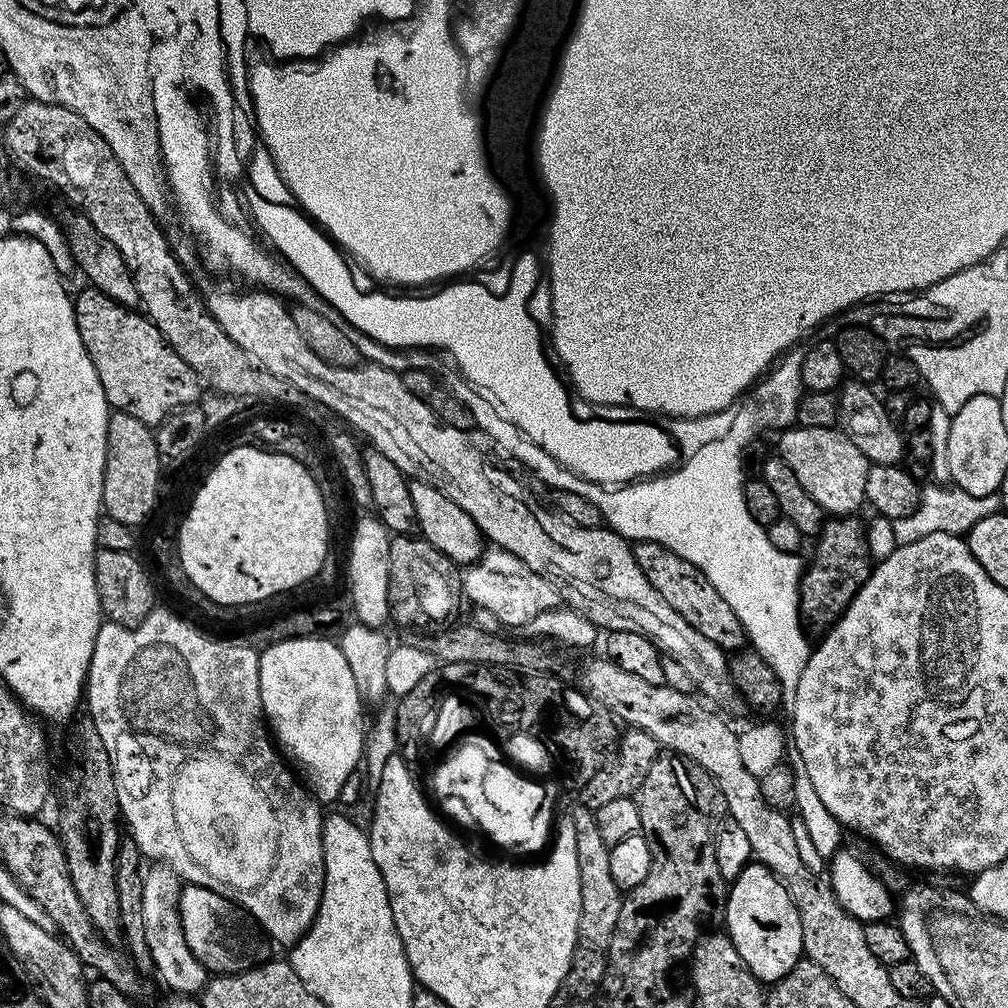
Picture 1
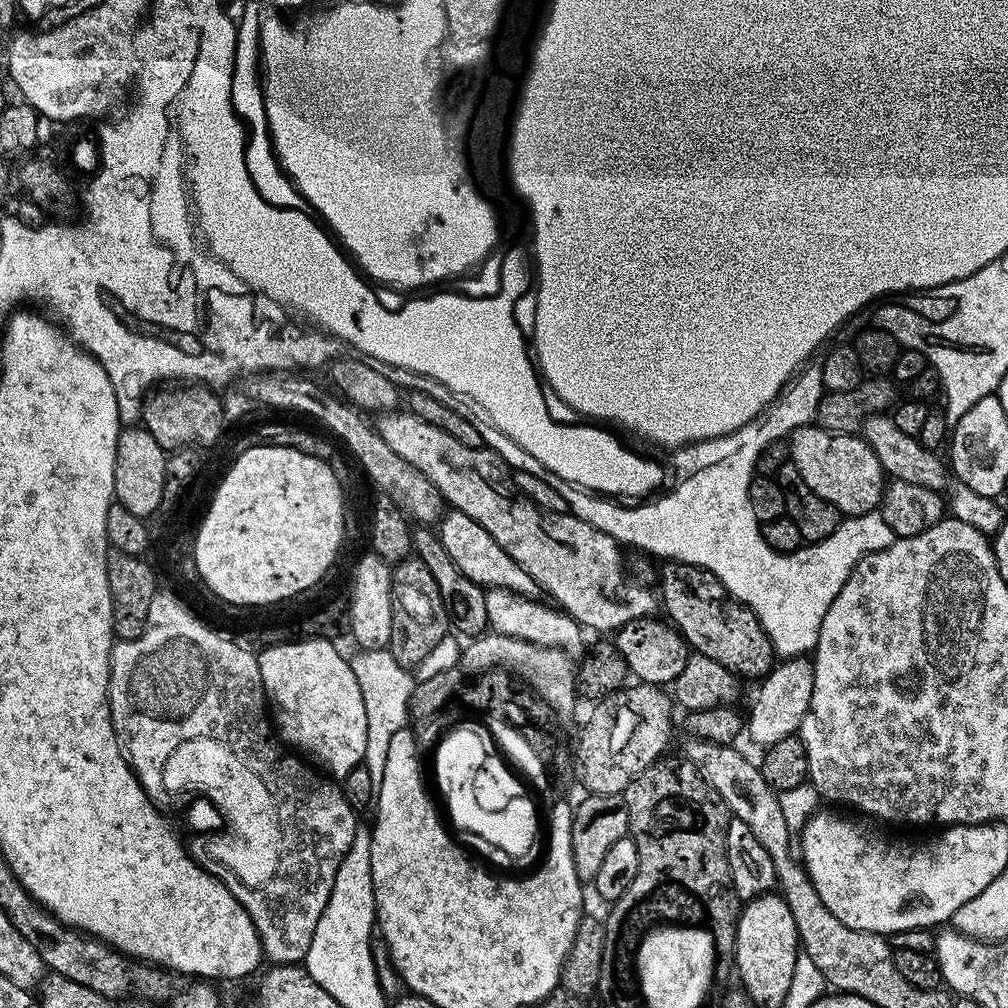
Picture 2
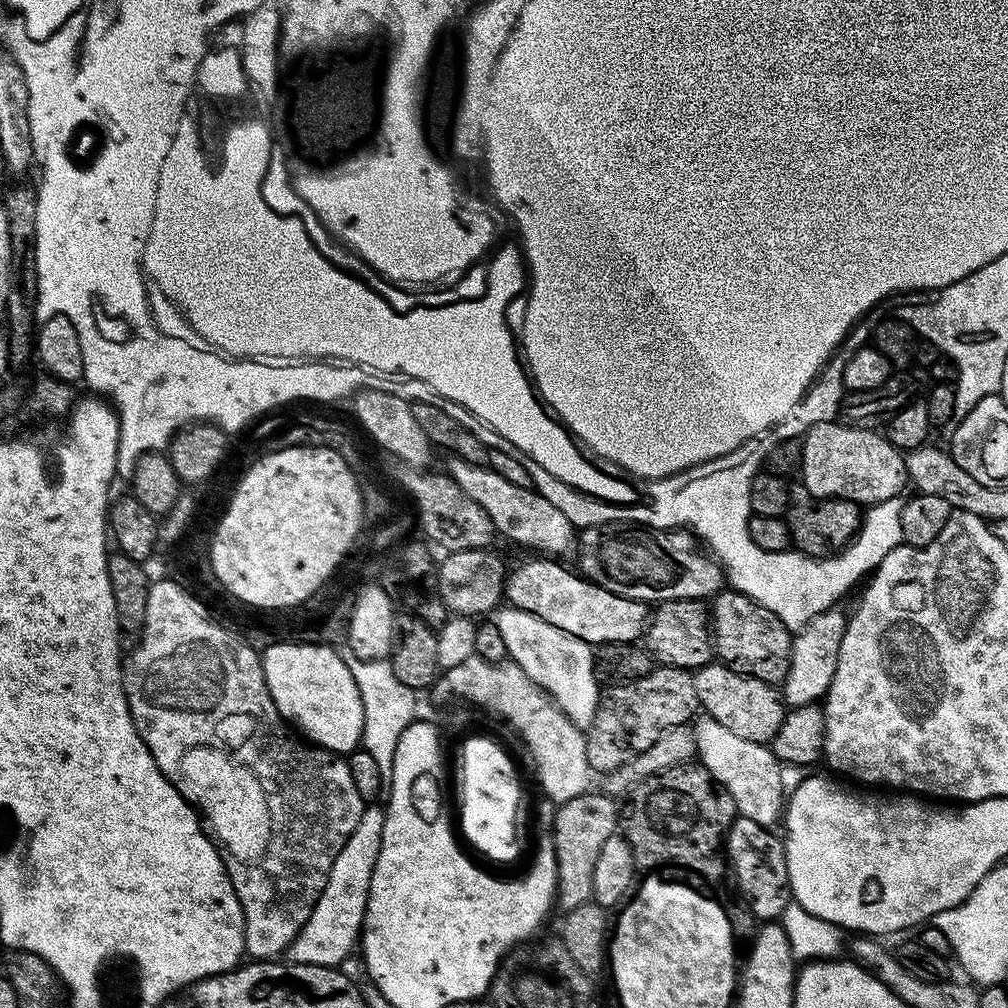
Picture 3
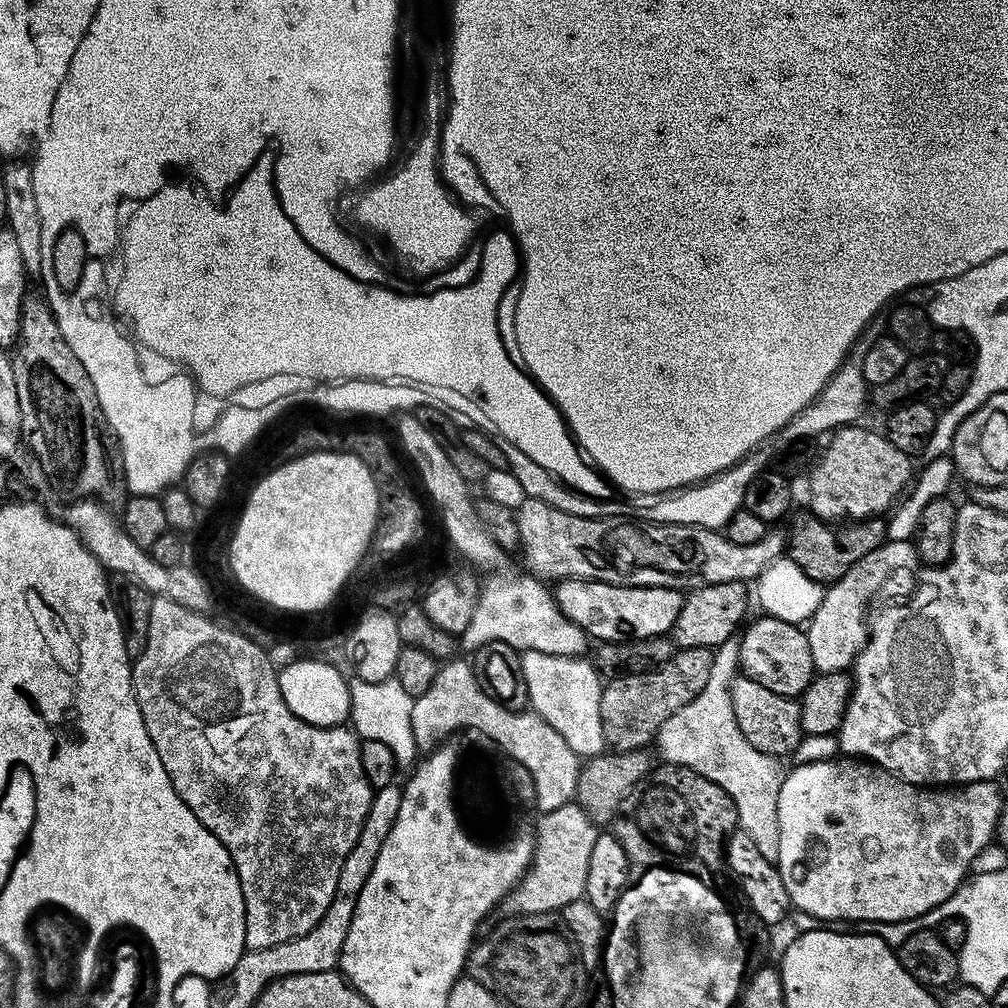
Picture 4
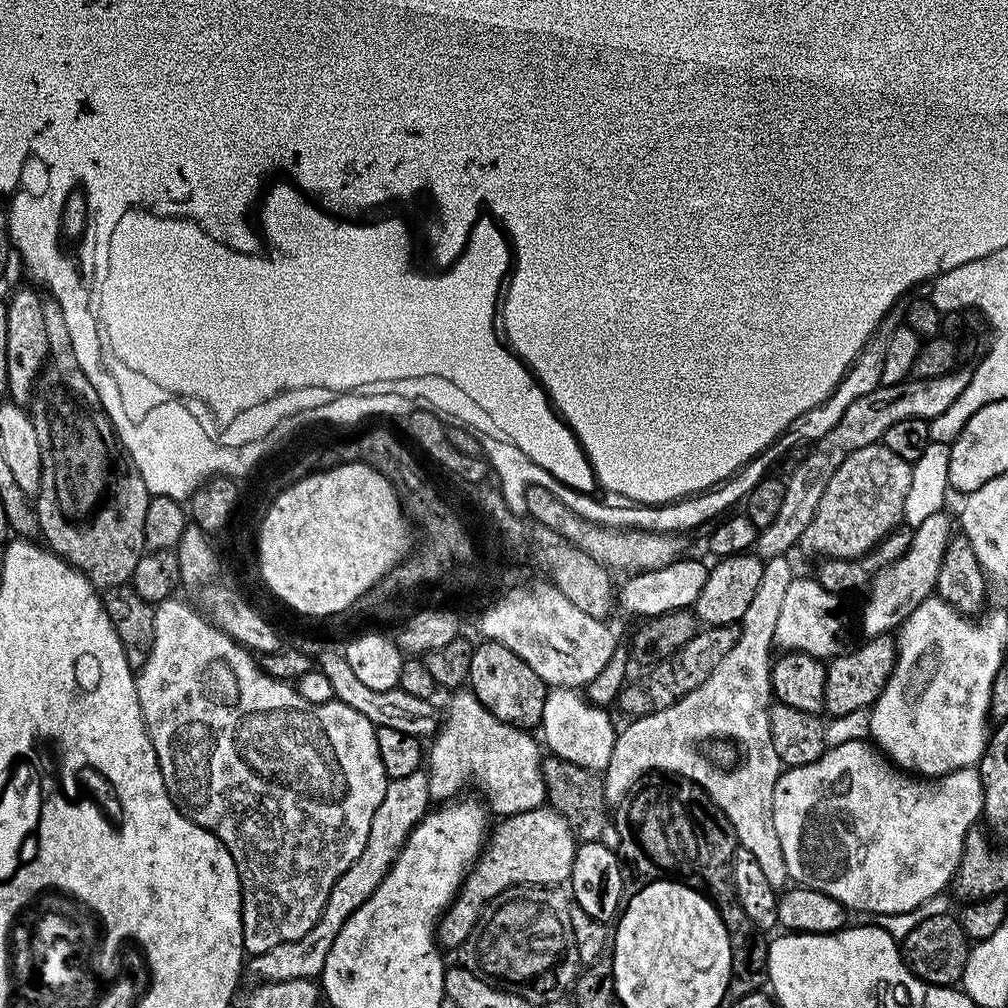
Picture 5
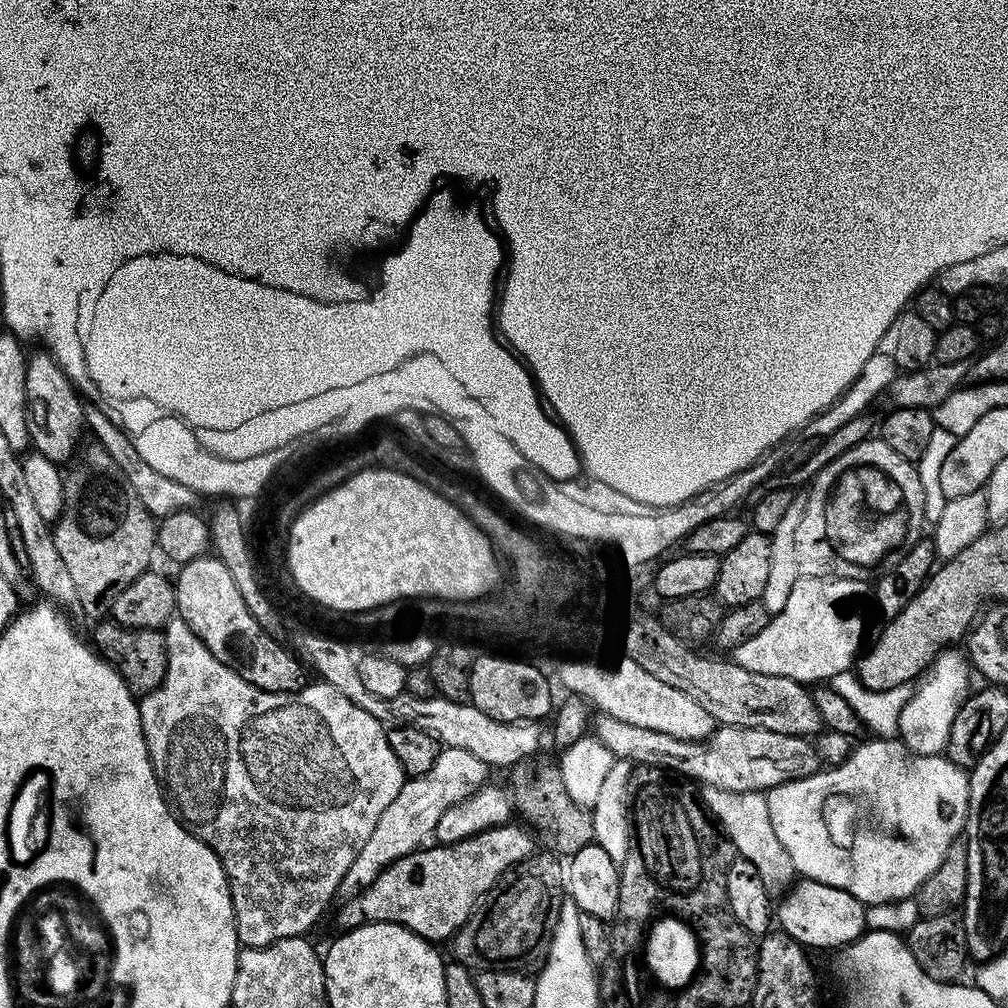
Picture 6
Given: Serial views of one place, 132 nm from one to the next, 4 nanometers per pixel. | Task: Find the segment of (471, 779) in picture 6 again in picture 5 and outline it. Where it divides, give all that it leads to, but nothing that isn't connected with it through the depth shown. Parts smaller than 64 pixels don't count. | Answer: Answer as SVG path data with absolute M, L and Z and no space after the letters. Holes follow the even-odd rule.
M420 769L414 774L406 775L388 781L386 795L382 803L374 812L370 822L370 833L367 834L366 848L350 866L350 870L343 872L338 882L331 887L326 906L319 916L318 922L294 942L284 942L282 946L274 946L274 950L266 950L262 954L251 957L246 964L246 972L260 982L269 980L290 981L292 979L315 979L323 972L326 955L330 952L338 931L349 920L349 916L366 903L374 890L384 880L385 875L392 868L398 854L408 841L410 833L428 814L432 802L429 790L427 771Z

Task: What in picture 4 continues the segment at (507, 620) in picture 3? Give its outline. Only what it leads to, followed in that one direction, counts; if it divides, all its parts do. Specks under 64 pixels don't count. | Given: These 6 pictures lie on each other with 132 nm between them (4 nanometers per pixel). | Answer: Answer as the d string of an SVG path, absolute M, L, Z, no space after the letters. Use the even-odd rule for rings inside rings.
M524 652L521 655L522 674L526 674L526 686L528 687L528 703L531 711L541 716L562 738L566 738L566 746L574 750L581 758L599 756L605 751L606 745L602 734L602 714L600 713L600 689L602 676L594 667L591 659L580 656L555 656L554 654L542 654L541 652Z

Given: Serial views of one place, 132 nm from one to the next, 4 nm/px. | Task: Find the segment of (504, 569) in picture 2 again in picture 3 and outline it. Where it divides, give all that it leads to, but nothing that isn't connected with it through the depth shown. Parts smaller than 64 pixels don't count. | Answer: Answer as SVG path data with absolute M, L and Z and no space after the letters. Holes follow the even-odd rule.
M536 559L540 560L524 560L507 573L504 595L511 607L526 610L542 618L542 622L550 622L550 626L558 626L558 630L574 634L574 638L593 646L630 644L645 635L650 619L650 608L645 601L622 598L593 584L583 575L563 568L556 561L559 559Z

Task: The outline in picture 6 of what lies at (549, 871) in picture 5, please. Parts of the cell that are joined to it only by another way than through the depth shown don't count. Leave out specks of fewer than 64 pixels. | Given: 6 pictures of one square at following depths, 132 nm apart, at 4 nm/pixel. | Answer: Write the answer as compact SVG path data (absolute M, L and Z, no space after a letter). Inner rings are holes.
M509 822L507 824L499 824L496 828L482 830L478 834L474 834L462 842L454 842L453 844L436 844L435 846L431 846L432 848L428 848L429 846L421 846L417 848L415 852L410 852L404 857L398 858L397 861L390 862L390 864L386 865L386 867L382 869L378 876L374 878L368 886L361 890L361 892L357 893L356 896L347 897L347 899L343 901L344 905L342 905L336 912L336 924L340 927L339 931L341 933L352 932L355 928L361 928L364 924L401 924L403 928L410 930L415 936L421 936L423 940L429 942L437 942L436 940L444 940L444 942L451 941L452 937L456 935L458 929L460 929L460 927L471 918L472 911L474 911L477 904L484 899L484 895L496 885L498 878L502 878L502 874L508 868L512 868L518 862L527 860L529 856L537 851L537 841L534 839L534 836L534 841L532 841L531 835L533 836L533 833L529 831L527 827L521 826L516 822Z

